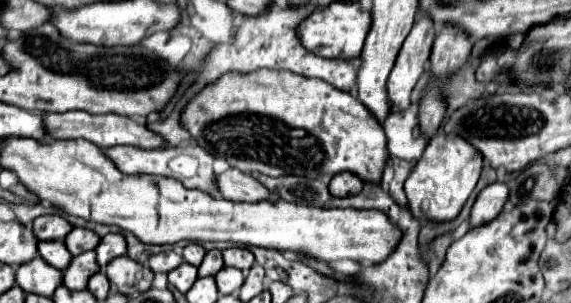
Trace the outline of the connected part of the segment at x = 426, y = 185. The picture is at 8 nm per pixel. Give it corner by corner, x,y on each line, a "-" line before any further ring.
438,131
426,145
422,157
418,159
414,171
408,175
404,185
408,207
414,217
422,217
422,213
426,213
434,221
454,219
470,197
472,189
476,187
482,165
482,153
476,147
470,147
466,139
462,139
460,135
446,135
444,131

